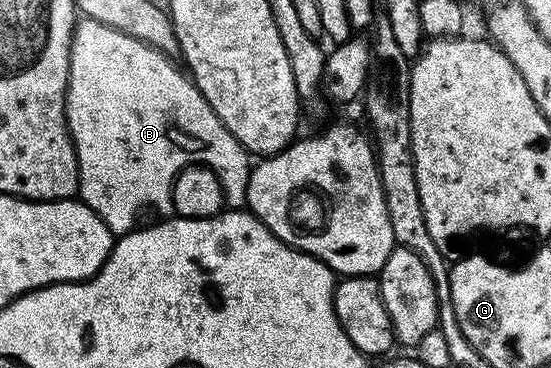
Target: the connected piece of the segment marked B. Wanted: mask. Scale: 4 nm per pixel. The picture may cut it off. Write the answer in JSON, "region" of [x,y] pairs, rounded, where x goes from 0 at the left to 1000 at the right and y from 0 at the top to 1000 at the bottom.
{"region":[[[147,52],[138,60],[125,117],[125,209],[118,223],[114,266],[118,345],[125,353],[132,418],[140,427],[143,541],[165,563],[180,595],[187,595],[198,630],[207,639],[232,633],[243,620],[241,587],[249,568],[263,568],[269,557],[303,565],[307,533],[314,524],[314,478],[334,448],[359,443],[381,459],[394,478],[407,543],[417,560],[446,554],[454,418],[432,389],[426,367],[412,356],[397,313],[390,313],[348,217],[314,179],[314,160],[292,136],[276,133],[267,117],[178,57]]]}

